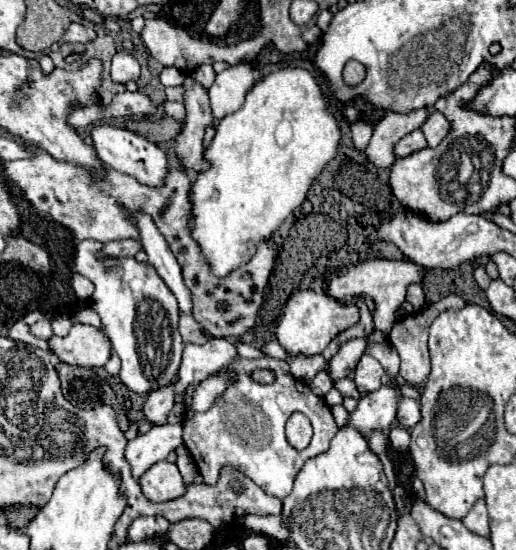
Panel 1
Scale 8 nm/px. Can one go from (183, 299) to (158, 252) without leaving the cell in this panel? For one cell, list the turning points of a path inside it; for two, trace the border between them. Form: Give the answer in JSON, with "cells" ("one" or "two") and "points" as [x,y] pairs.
{"cells":"one","points":[[166,258]]}

